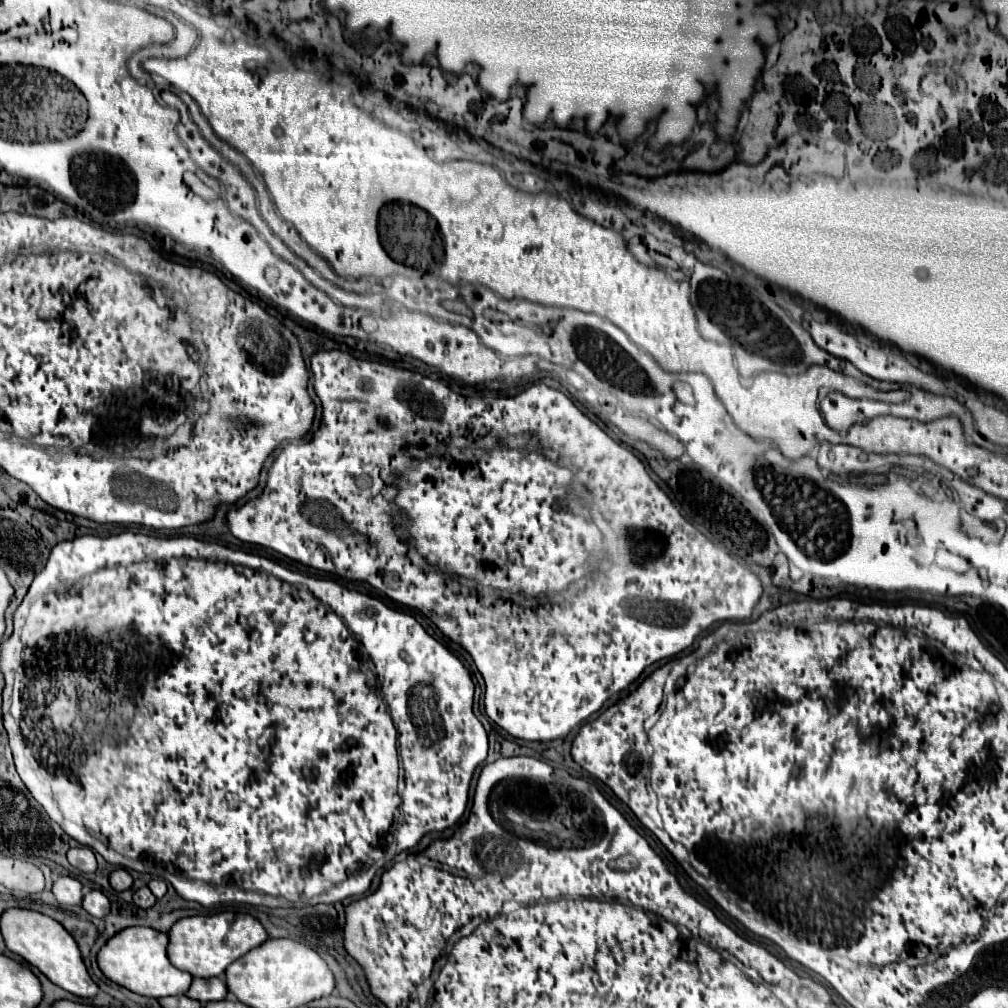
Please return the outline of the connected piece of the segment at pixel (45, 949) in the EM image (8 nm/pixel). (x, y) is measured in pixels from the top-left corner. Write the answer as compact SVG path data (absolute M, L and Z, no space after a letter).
M11 909L11 911L3 913L1 933L7 943L7 949L11 953L23 957L29 965L37 967L51 983L55 983L61 989L65 989L77 997L83 997L83 999L91 999L99 993L99 985L87 973L87 967L83 963L83 955L81 955L77 941L55 919L41 915L37 911L29 911L29 909Z

